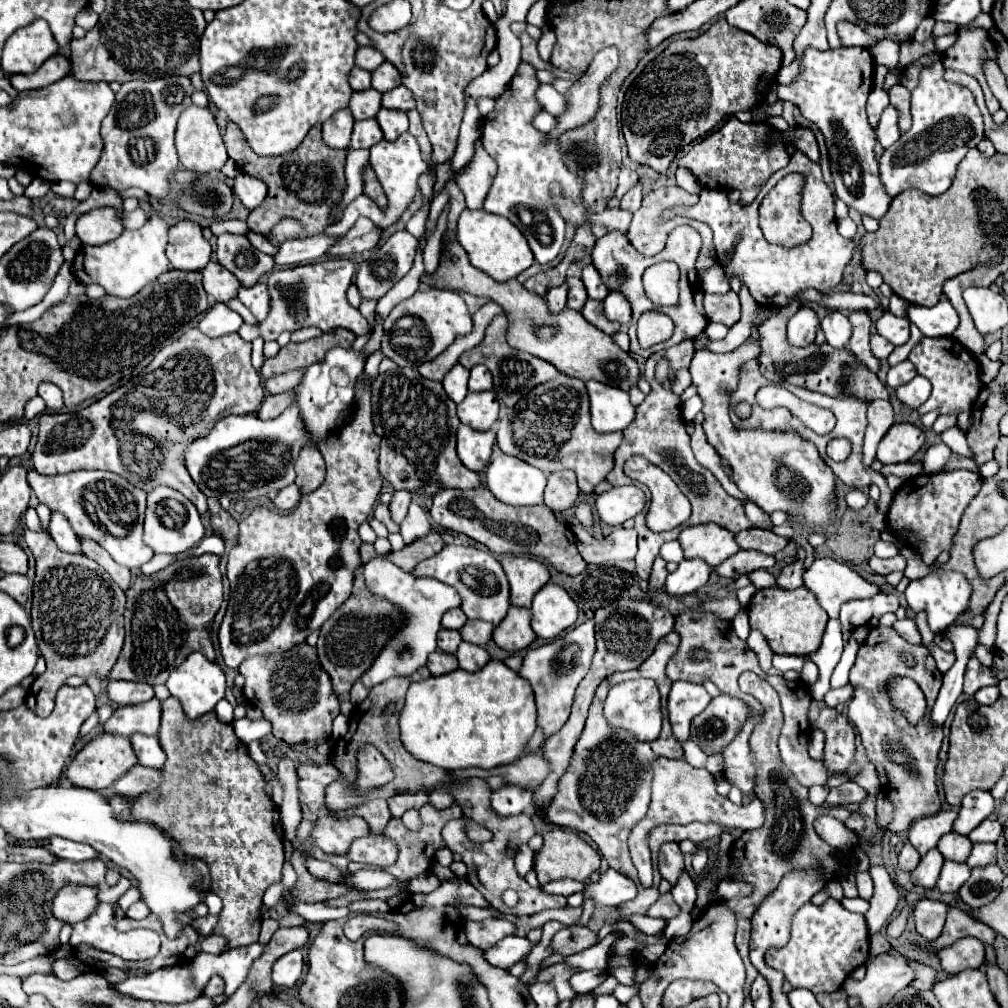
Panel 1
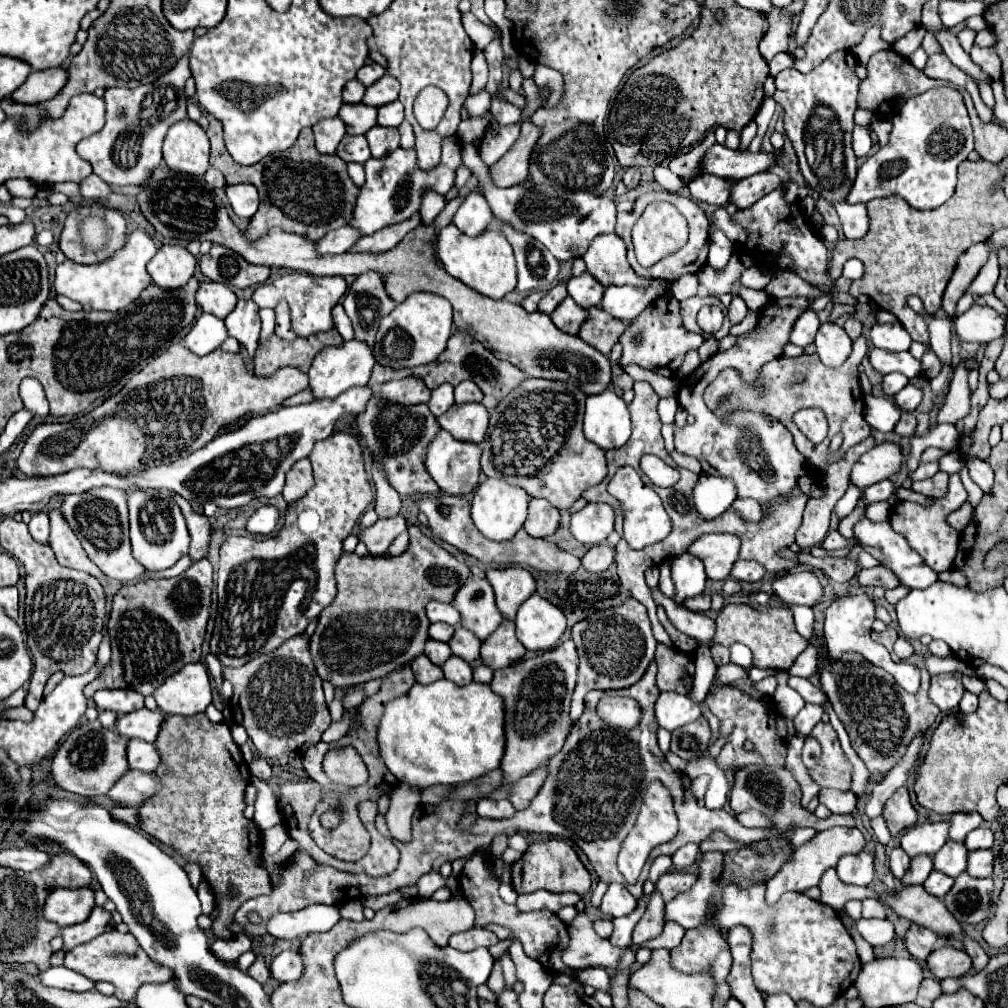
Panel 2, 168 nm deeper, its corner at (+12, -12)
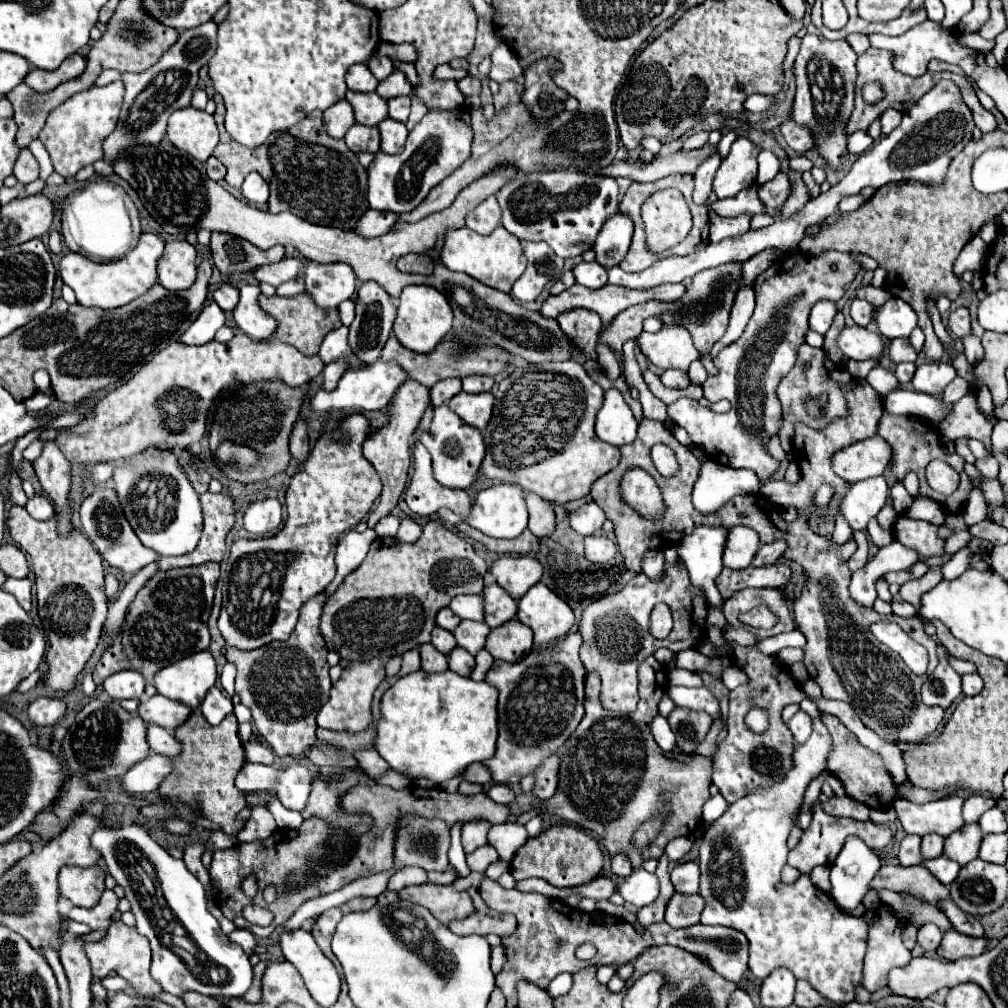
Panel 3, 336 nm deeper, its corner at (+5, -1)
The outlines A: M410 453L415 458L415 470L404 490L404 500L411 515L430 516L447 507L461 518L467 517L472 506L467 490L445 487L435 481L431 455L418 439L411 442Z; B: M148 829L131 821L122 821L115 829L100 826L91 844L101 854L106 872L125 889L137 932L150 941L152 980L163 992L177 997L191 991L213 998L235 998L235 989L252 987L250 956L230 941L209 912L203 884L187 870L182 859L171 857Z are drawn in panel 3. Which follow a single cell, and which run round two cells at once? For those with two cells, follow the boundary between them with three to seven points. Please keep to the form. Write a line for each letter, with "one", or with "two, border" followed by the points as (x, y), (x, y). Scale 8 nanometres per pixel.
A: one
B: one

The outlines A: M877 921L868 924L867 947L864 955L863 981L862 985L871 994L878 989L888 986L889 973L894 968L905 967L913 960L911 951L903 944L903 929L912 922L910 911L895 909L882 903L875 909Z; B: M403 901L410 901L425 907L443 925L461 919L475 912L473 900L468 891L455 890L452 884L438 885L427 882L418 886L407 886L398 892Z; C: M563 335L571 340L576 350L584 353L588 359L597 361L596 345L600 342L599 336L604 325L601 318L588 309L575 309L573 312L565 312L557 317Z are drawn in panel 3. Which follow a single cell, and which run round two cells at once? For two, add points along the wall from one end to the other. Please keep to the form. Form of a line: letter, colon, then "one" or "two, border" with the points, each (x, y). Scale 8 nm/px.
A: one
B: one
C: one

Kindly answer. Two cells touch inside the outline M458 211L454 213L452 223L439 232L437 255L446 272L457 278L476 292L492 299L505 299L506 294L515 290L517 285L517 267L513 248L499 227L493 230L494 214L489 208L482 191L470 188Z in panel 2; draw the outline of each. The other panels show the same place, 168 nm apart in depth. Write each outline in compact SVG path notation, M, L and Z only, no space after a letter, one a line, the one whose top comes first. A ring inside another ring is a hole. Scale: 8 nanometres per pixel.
M470 188L470 190L472 192L466 190L464 201L454 213L452 224L467 236L478 236L481 232L491 228L490 222L495 222L494 214L482 191L477 191L476 188Z
M450 223L439 232L437 255L446 272L457 278L476 292L492 299L505 299L506 294L515 290L517 285L517 267L513 248L499 227L486 229L478 236L467 236L458 227Z

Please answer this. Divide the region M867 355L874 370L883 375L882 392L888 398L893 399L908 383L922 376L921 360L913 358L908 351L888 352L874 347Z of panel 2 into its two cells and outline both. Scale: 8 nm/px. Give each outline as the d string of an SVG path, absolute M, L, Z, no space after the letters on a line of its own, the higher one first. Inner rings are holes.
M874 347L867 355L874 370L882 375L900 372L912 382L922 376L921 360L913 358L908 351L888 352Z
M889 372L889 374L883 375L881 383L882 392L884 393L884 396L893 399L893 396L896 393L900 392L902 388L905 388L905 386L911 382L911 380L900 372Z

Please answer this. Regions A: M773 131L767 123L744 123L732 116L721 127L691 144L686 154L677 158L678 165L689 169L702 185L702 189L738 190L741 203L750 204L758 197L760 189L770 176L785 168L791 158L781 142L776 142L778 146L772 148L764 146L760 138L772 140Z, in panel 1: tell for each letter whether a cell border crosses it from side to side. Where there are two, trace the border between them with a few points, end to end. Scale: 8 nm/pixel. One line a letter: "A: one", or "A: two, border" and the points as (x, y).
A: one

